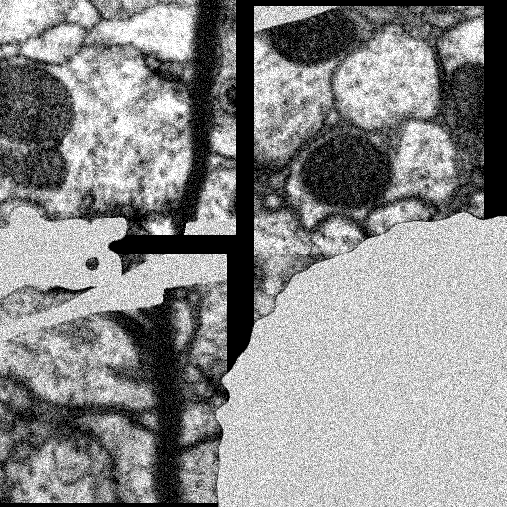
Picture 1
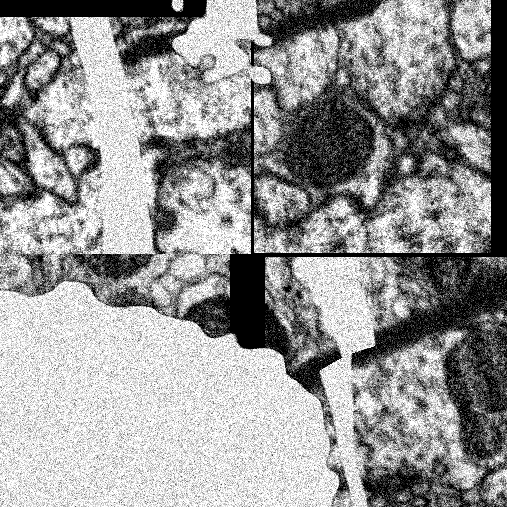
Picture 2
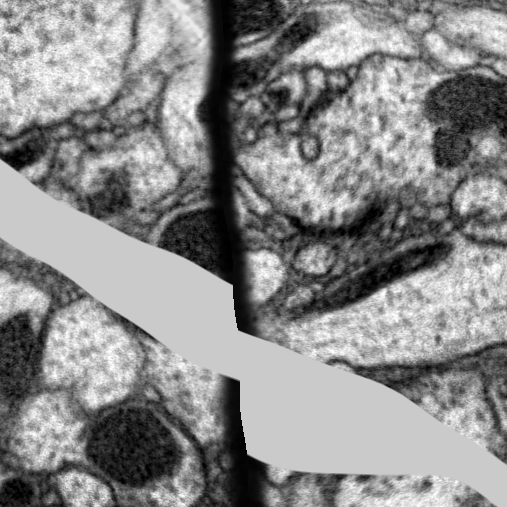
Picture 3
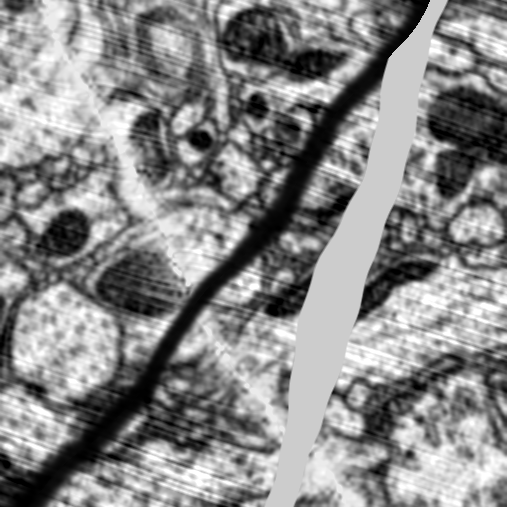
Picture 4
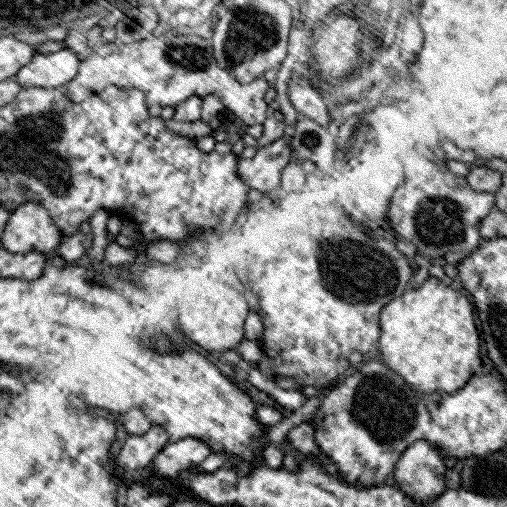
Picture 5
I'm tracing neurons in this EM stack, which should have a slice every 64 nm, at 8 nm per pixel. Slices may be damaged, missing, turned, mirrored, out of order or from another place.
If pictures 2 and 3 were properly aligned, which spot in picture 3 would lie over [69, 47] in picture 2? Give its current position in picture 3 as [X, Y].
[325, 286]

